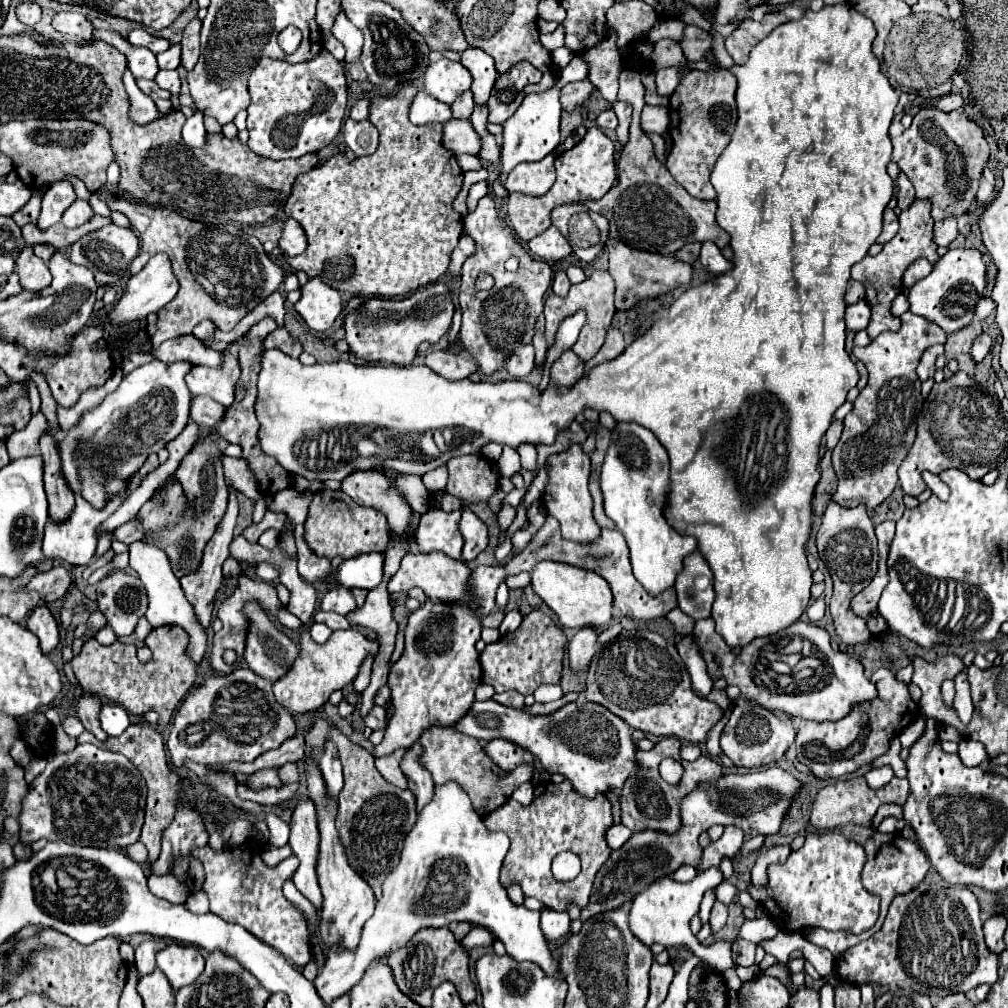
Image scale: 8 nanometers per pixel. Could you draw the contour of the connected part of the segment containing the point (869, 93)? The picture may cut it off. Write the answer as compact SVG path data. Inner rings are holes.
M835 4L835 6L823 6L821 12L811 12L807 10L801 20L797 22L785 22L777 26L765 40L761 40L753 50L743 66L733 66L729 68L737 80L739 80L739 96L737 96L737 106L739 106L739 120L737 128L733 132L731 144L725 148L725 152L719 156L715 170L711 174L711 182L717 190L717 222L719 226L731 234L731 248L735 250L735 268L711 278L709 282L689 288L683 292L669 308L667 316L655 320L641 336L637 336L623 354L619 354L615 360L603 362L595 368L591 368L585 376L581 376L575 384L571 386L555 386L547 384L545 390L539 390L539 386L533 386L523 380L503 380L503 382L471 382L471 380L445 380L439 374L435 374L429 366L425 364L413 364L407 368L401 366L355 366L351 362L333 362L333 364L315 364L315 366L305 366L295 358L289 358L281 350L265 350L261 354L261 370L259 370L259 394L257 394L257 404L255 412L259 418L259 444L265 454L273 456L285 470L295 472L305 476L307 480L343 480L347 474L359 468L373 468L379 466L379 458L371 460L361 460L357 458L357 428L381 428L381 430L393 430L397 434L411 434L411 432L433 432L441 428L467 428L469 436L467 442L463 442L457 448L457 456L463 454L475 454L481 452L483 446L489 442L505 444L511 448L519 448L519 444L551 444L555 442L557 434L567 430L571 422L583 414L587 408L595 412L609 412L617 422L639 422L641 426L649 428L659 442L667 448L669 458L671 458L671 498L667 500L665 516L667 522L679 532L679 534L691 534L699 542L699 552L703 552L705 560L709 562L713 574L715 574L715 602L713 602L713 618L715 618L715 630L725 638L727 646L747 646L751 640L759 636L771 636L795 620L801 618L809 604L809 588L813 586L811 570L807 566L807 556L805 556L805 542L811 532L811 498L813 490L819 482L819 444L829 428L835 410L845 402L847 392L857 384L859 374L855 364L851 362L849 354L845 352L845 286L849 282L849 272L855 262L859 262L863 256L867 256L871 244L875 244L877 236L881 234L881 214L885 206L889 204L893 196L893 180L887 174L887 164L891 162L891 152L893 144L889 138L889 124L895 114L897 98L899 94L891 88L889 80L881 74L879 70L879 60L871 52L871 44L875 40L875 26L873 22L851 10L845 4ZM773 394L783 410L783 422L751 422L751 428L747 428L747 498L743 498L737 492L737 480L735 476L729 474L727 466L719 460L719 446L723 442L723 430L731 424L733 418L737 418L741 412L745 412L745 402L751 396L765 396ZM325 438L327 450L319 450L319 442Z

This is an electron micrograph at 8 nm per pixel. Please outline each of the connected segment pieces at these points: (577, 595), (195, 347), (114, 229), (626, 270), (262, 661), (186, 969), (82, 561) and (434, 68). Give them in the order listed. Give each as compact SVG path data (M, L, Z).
M545 560L539 562L539 566L535 566L535 570L531 572L531 586L533 592L539 594L543 602L557 614L559 624L563 628L579 630L583 626L591 626L597 630L599 626L605 626L613 620L611 588L607 586L605 578L601 578L591 570Z
M193 334L167 340L163 346L155 350L155 356L161 362L177 362L177 360L187 360L191 364L203 364L203 366L221 366L223 364L223 352L207 348L199 338Z
M109 224L105 228L93 230L91 234L85 234L83 238L79 238L79 242L71 244L69 260L75 264L81 264L81 266L87 266L99 284L115 284L129 270L129 264L137 256L139 246L141 246L141 242L133 228L121 228L121 226Z
M609 238L605 246L609 250L608 272L617 284L617 290L615 290L615 308L617 308L617 312L631 310L641 300L657 298L661 294L673 292L675 288L687 286L693 280L691 264L677 262L673 256L661 256L661 254L635 250L635 248L625 246L619 240L613 240L613 238Z
M255 602L245 604L245 612L251 620L251 628L249 628L249 636L247 636L247 648L245 648L245 660L257 676L261 676L269 682L277 682L279 678L283 678L283 674L287 674L287 670L293 666L295 658L299 658L299 646L289 636L279 632L275 622Z
M169 944L157 956L157 968L167 976L173 990L189 986L203 972L205 960L195 946Z
M139 472L135 474L135 478L131 478L131 482L127 484L127 490L123 490L123 494L119 494L119 498L111 498L111 502L107 502L107 506L103 506L103 510L95 510L95 506L91 506L87 500L79 498L79 494L75 494L75 510L69 514L69 518L65 522L55 522L51 518L47 518L47 526L45 526L45 536L43 536L43 556L53 556L53 558L61 558L67 564L77 564L77 566L87 566L93 560L95 548L97 548L97 540L101 534L101 524L131 496L131 492L141 486L141 482L145 480L145 476L139 476Z
M437 60L425 72L425 90L441 102L455 102L459 94L471 88L471 72L461 62Z

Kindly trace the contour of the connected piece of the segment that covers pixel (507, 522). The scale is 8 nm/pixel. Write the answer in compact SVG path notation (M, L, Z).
M502 506L501 510L499 510L499 514L497 514L497 518L499 518L499 526L501 526L501 534L499 534L499 542L497 542L497 544L503 544L505 538L507 538L507 530L509 530L509 526L511 526L513 518L515 518L515 508Z

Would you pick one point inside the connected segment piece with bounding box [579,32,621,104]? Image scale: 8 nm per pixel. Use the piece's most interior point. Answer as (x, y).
(604, 61)

